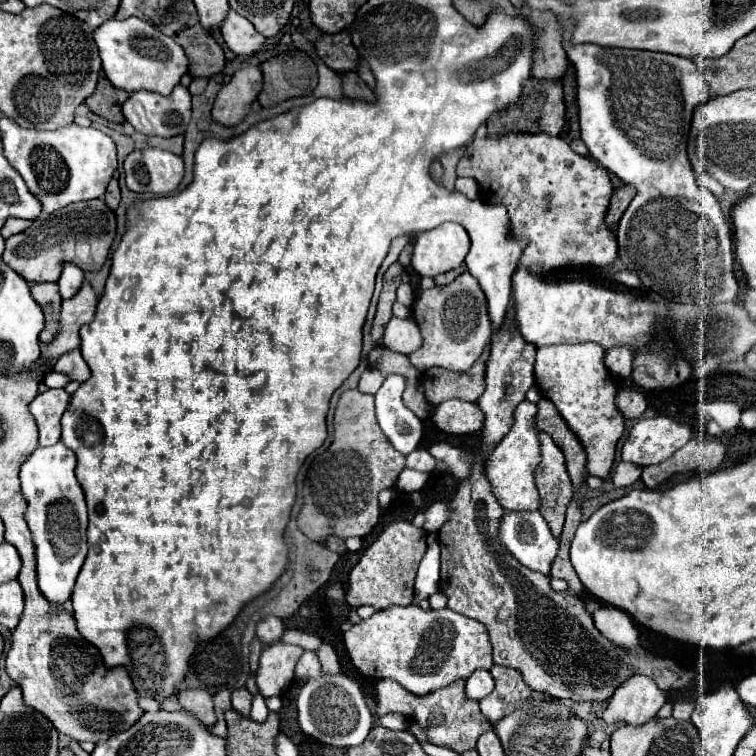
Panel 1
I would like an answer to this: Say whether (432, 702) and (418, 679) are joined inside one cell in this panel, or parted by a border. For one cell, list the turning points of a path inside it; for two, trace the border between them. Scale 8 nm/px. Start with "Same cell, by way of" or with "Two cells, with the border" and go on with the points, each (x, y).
Two cells, with the border (379, 680), (392, 679), (405, 687), (407, 691), (423, 696), (427, 695), (427, 693), (438, 691), (441, 687), (446, 687), (459, 679), (465, 679)

